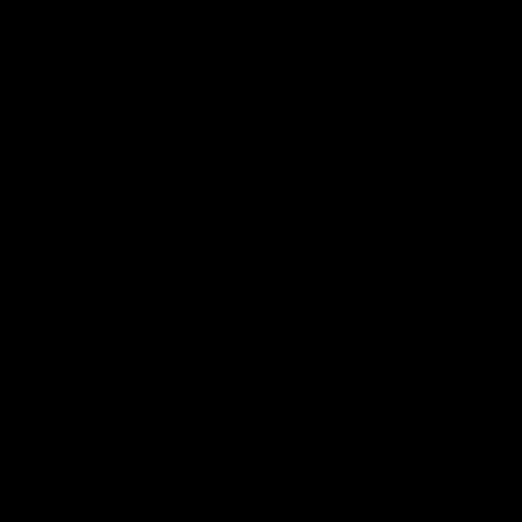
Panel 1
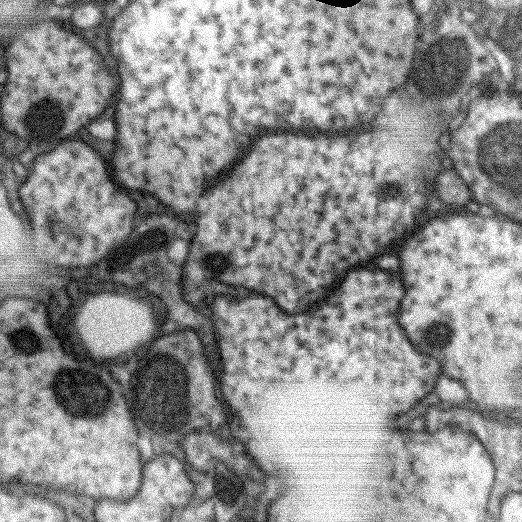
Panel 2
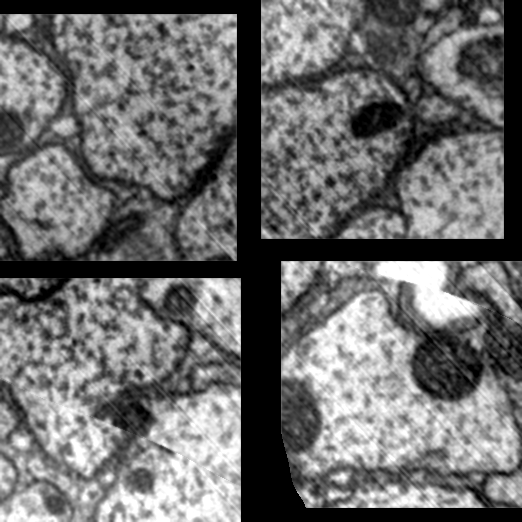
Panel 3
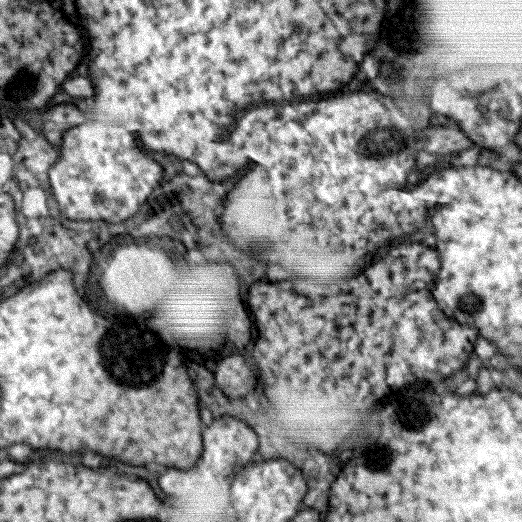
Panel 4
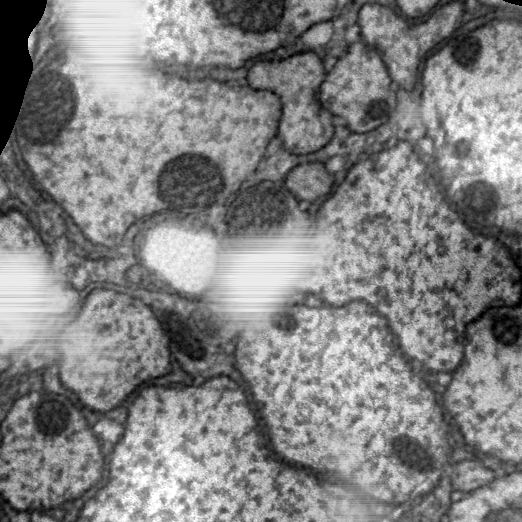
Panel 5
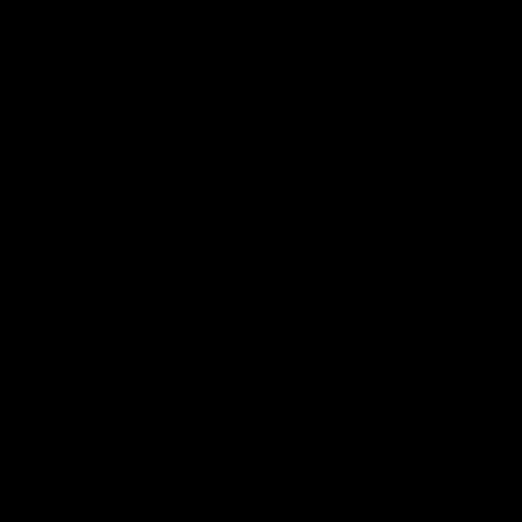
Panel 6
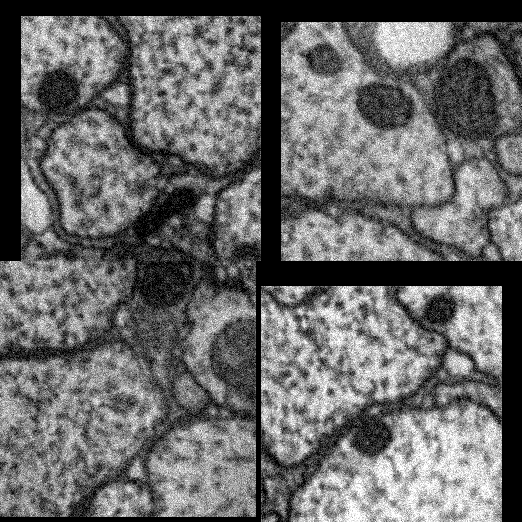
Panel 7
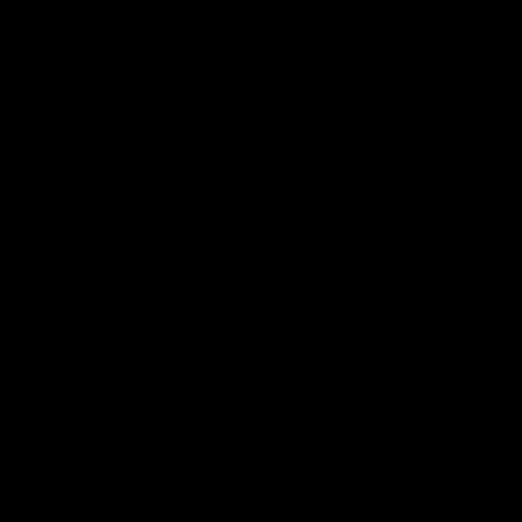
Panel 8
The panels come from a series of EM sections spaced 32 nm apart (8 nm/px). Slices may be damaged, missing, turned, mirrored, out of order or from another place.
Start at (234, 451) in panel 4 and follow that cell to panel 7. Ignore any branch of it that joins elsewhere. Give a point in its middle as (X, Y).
(462, 222)

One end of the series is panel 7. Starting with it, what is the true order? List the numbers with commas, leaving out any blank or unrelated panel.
7, 2, 5, 3, 4

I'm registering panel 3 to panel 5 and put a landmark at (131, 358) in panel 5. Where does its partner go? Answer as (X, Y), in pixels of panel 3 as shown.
(74, 200)

